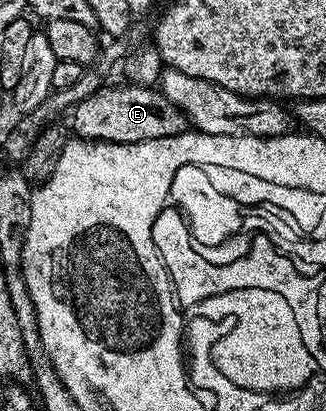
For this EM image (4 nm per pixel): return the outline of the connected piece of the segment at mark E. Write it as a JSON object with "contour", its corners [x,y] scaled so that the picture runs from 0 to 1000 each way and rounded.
{"contour":[[[322,204],[285,231],[233,253],[218,270],[218,314],[248,336],[285,345],[359,345],[411,350],[436,341],[497,341],[546,331],[580,314],[583,299],[564,270],[549,268],[500,217],[463,209],[340,209]]]}

